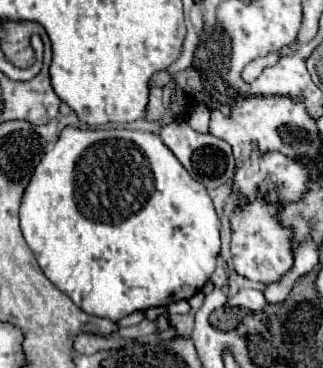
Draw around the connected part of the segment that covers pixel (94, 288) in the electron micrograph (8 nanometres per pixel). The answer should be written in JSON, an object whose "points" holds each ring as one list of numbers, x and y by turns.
{"points":[[66,127,60,133,60,139,44,153,40,165,36,167,30,179,30,185,24,191,22,205,20,205,20,227,28,247,36,255,40,269,54,283,54,287,66,293,84,313,106,317,112,321,118,321,134,311,146,311,150,307,168,307,170,303,176,303,182,299,188,301,206,285,206,281,216,269,216,259,220,255,220,221,214,211,212,199,206,193,206,187,190,177,184,165,164,145,160,135,146,133,146,131,126,131,126,129,110,129,110,131,86,129,84,131,76,127]]}

